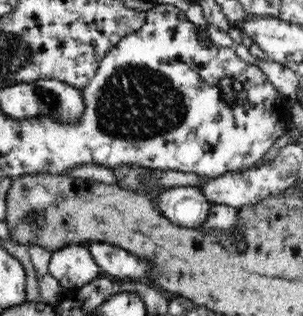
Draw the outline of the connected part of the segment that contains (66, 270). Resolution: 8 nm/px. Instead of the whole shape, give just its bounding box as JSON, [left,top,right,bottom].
[47,243,102,289]

